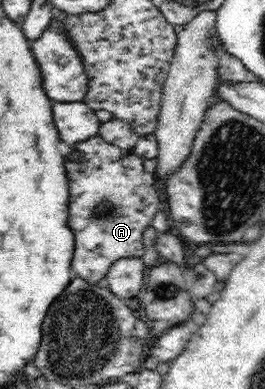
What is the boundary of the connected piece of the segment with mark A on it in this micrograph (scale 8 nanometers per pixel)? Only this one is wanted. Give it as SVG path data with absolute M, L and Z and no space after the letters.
M99 134L88 140L77 142L73 147L82 151L84 158L80 162L66 162L65 164L69 180L68 226L73 232L73 244L75 244L71 271L74 275L88 280L88 283L99 284L112 263L120 257L143 256L144 231L151 226L154 214L160 209L165 209L165 201L156 177L144 171L142 166L144 159L134 154L133 151L105 142Z

